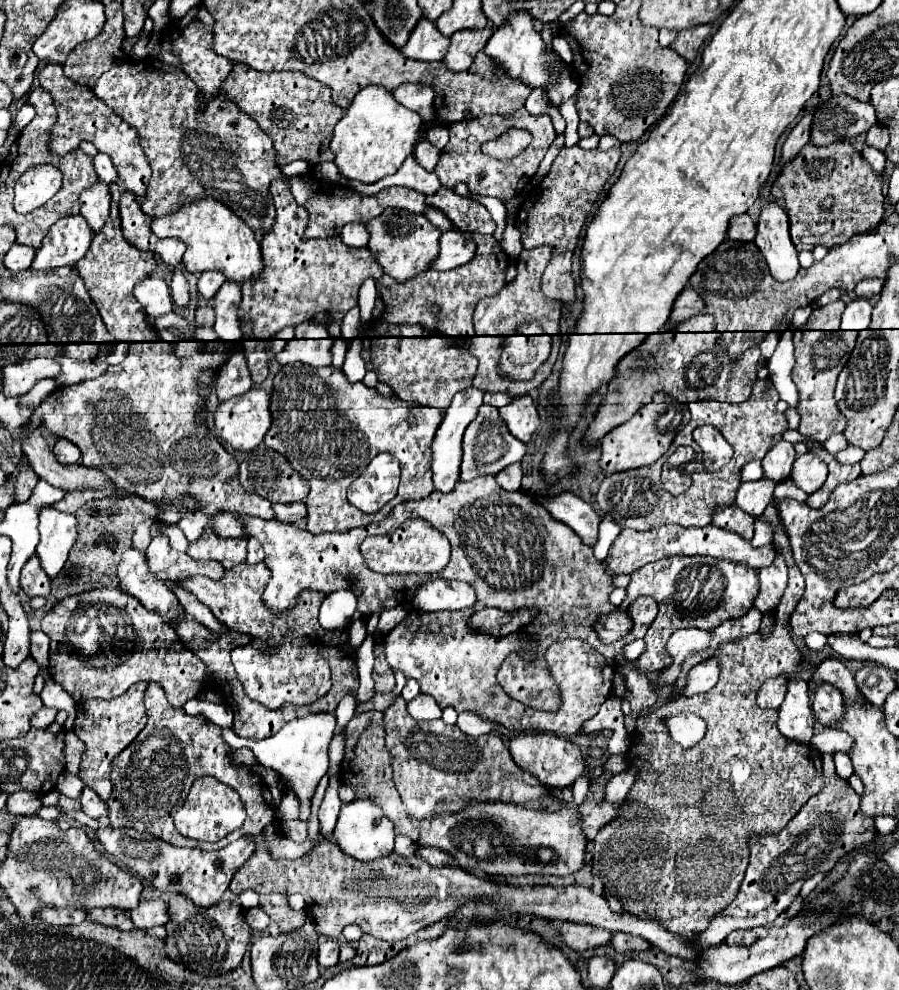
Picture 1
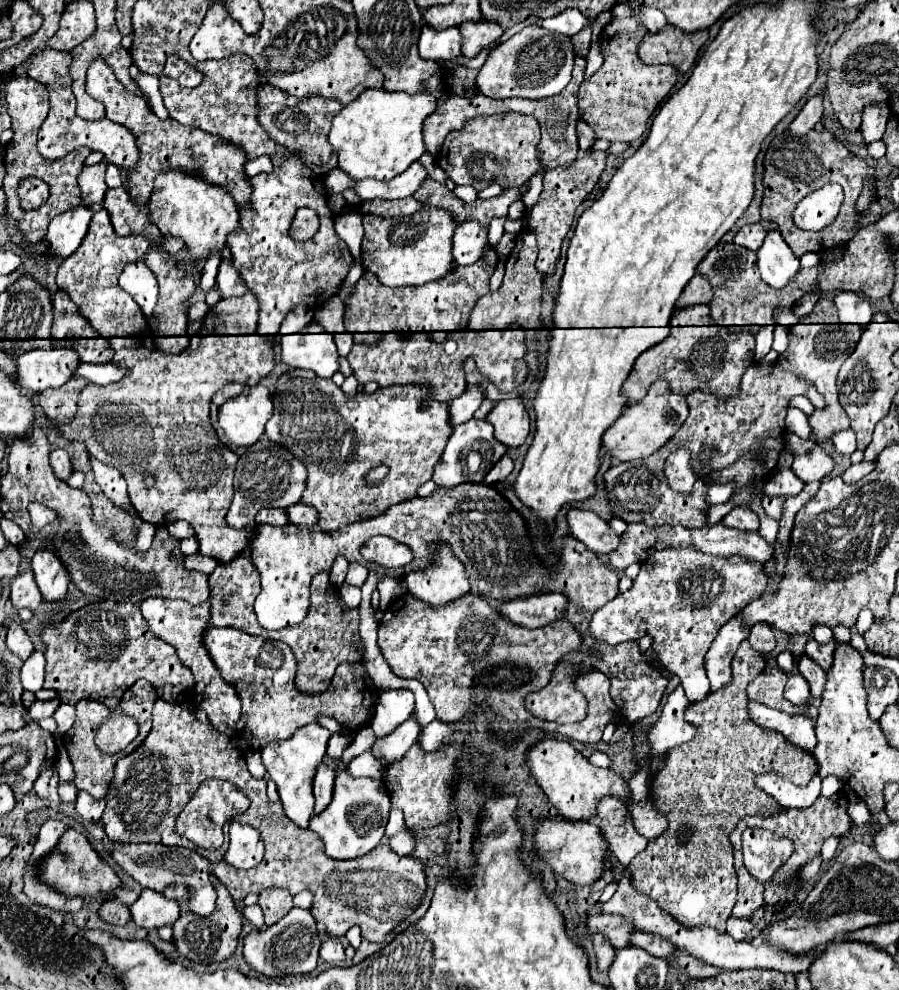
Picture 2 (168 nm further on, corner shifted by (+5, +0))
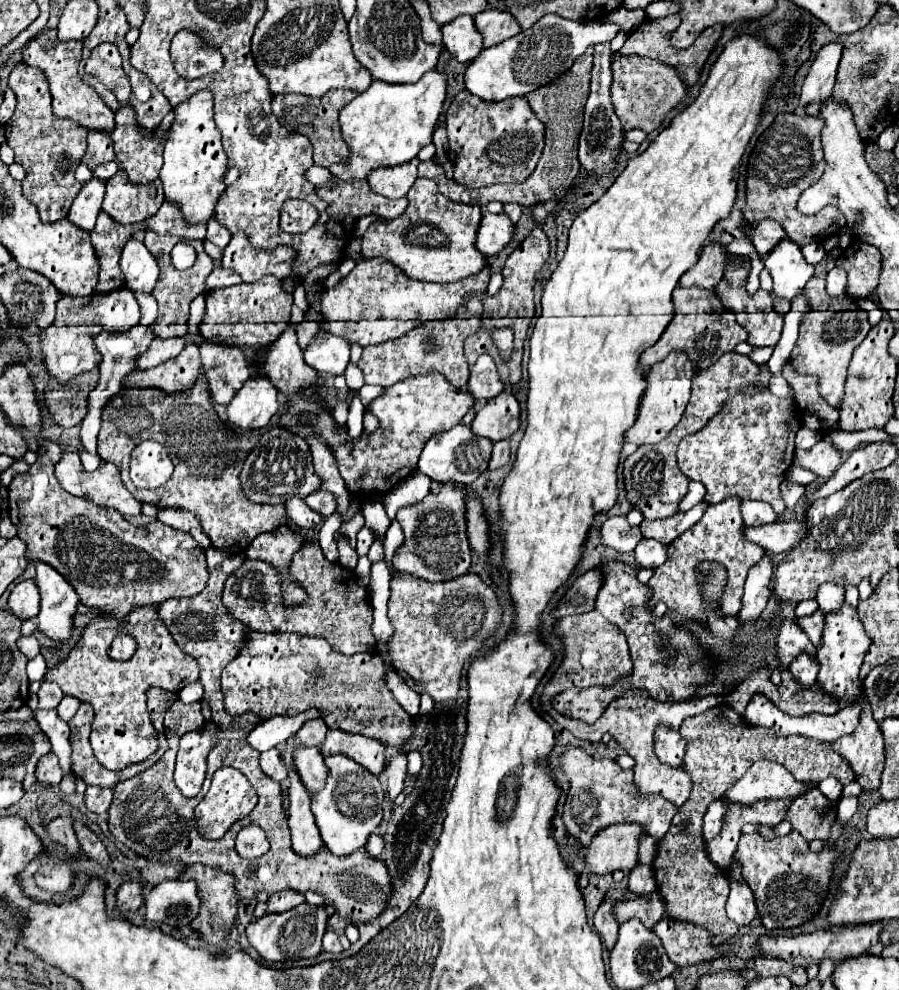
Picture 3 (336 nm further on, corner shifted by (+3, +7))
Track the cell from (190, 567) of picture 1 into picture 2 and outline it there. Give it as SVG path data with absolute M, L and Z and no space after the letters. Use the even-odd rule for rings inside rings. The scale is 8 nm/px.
M192 554L192 556L182 556L182 564L190 572L198 570L198 572L204 572L204 574L212 574L218 562L214 558L202 556L202 554Z

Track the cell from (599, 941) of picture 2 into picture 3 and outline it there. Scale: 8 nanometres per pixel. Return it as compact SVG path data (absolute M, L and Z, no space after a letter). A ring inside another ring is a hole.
M606 899L606 901L602 901L600 907L598 907L598 911L594 915L594 928L602 941L604 941L604 945L608 947L608 951L610 951L610 947L614 947L616 935L618 935L618 921L614 919L614 905L616 903L618 903L618 899Z

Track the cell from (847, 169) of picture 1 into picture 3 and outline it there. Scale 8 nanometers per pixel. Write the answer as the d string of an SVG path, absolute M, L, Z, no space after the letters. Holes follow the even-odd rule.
M796 113L776 115L774 123L758 137L746 167L746 205L742 207L744 219L750 225L762 219L778 221L786 229L788 239L798 247L812 241L824 243L830 235L838 233L846 225L844 215L836 207L824 207L824 211L818 211L818 215L802 215L796 209L802 191L814 185L814 181L818 181L824 173L824 153L820 143L822 127L824 121L820 117Z

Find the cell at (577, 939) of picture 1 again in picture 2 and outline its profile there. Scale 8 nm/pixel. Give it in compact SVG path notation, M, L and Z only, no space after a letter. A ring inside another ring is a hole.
M596 914L588 918L588 932L598 934L604 932L604 936L610 940L610 944L620 950L628 944L628 936L632 934L632 924L628 918L612 916L612 914Z

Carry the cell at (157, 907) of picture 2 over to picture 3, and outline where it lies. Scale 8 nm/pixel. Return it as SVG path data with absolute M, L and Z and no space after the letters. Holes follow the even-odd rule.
M166 879L144 897L144 915L148 921L170 927L190 925L200 911L198 887L194 881Z

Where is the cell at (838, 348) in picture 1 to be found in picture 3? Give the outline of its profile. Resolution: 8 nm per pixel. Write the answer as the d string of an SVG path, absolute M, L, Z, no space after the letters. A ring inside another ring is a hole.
M862 309L854 311L808 311L804 313L804 319L800 321L800 335L792 349L790 363L798 373L816 375L818 379L818 393L838 407L842 395L844 395L844 381L848 363L852 357L852 351L860 341L868 335L870 323L868 313Z

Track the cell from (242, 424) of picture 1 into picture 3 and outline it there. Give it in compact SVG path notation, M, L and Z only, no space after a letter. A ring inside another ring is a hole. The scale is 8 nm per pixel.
M252 377L228 405L228 419L240 429L262 429L280 411L278 389L266 377Z

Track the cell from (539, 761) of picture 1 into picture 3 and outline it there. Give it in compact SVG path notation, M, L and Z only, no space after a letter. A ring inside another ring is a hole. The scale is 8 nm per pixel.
M568 749L562 755L562 771L570 781L570 791L564 803L564 825L572 839L590 845L592 837L616 823L638 823L656 841L660 841L672 823L678 807L660 795L642 795L634 785L634 771L622 769L614 759L594 759L584 749Z

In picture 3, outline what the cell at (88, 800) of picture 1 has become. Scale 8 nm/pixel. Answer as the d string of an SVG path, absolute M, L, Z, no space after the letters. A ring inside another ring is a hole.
M88 787L84 797L86 797L86 807L100 815L100 813L108 813L114 799L114 791L102 787Z

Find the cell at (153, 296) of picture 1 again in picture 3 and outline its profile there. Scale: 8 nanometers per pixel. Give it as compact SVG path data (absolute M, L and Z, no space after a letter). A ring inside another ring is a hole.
M130 237L122 249L120 269L132 291L152 291L158 281L158 263L138 237Z

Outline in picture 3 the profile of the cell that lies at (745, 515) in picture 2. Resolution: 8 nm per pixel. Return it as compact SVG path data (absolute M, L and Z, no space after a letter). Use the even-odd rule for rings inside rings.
M742 501L742 519L746 527L758 527L762 523L774 523L778 515L764 501Z

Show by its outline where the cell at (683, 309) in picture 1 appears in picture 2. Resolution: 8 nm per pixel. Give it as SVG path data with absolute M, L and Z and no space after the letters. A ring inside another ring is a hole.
M696 274L696 278L692 278L692 282L688 282L688 286L684 288L684 294L678 298L676 308L686 308L686 306L694 306L694 304L708 304L712 298L712 286L706 278L702 278L700 274Z

